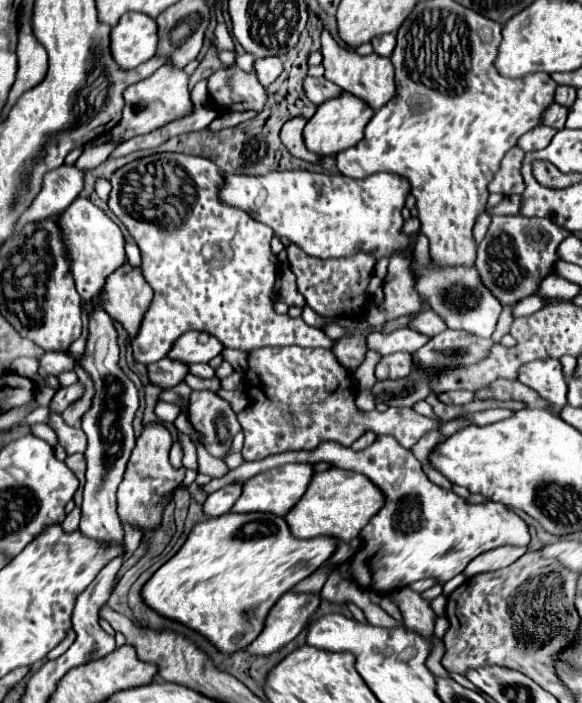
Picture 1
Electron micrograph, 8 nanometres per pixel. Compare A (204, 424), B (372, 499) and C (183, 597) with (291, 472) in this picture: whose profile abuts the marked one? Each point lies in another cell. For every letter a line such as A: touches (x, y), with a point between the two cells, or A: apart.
A: apart
B: touches (301, 496)
C: touches (256, 511)

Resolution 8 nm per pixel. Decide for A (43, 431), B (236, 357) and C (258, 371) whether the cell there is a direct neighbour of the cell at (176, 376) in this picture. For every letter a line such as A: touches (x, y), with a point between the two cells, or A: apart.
A: apart
B: apart
C: apart

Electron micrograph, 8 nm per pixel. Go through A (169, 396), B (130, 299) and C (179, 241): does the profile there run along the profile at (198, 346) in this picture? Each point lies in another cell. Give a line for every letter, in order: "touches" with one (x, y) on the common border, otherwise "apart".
A: apart
B: apart
C: touches (197, 331)

